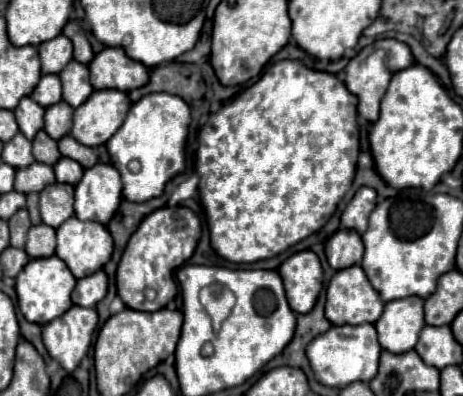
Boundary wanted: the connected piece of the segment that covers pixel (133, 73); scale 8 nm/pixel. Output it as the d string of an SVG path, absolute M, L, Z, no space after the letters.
M104 48L94 60L88 64L90 82L96 90L122 90L130 92L148 84L150 70L140 62L134 62L122 54L118 48Z

